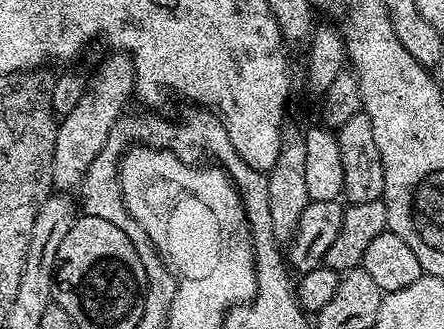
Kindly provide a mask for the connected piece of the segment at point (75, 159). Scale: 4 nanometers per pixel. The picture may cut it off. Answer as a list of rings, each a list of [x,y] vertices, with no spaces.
[[[115,52],[99,66],[96,74],[89,78],[89,89],[81,96],[81,104],[73,108],[73,112],[62,115],[57,125],[57,140],[53,148],[53,168],[51,169],[51,185],[56,191],[71,192],[83,183],[85,172],[89,172],[89,164],[93,164],[97,152],[109,140],[109,132],[116,122],[124,117],[128,109],[127,101],[132,101],[135,92],[135,65],[130,54]]]

